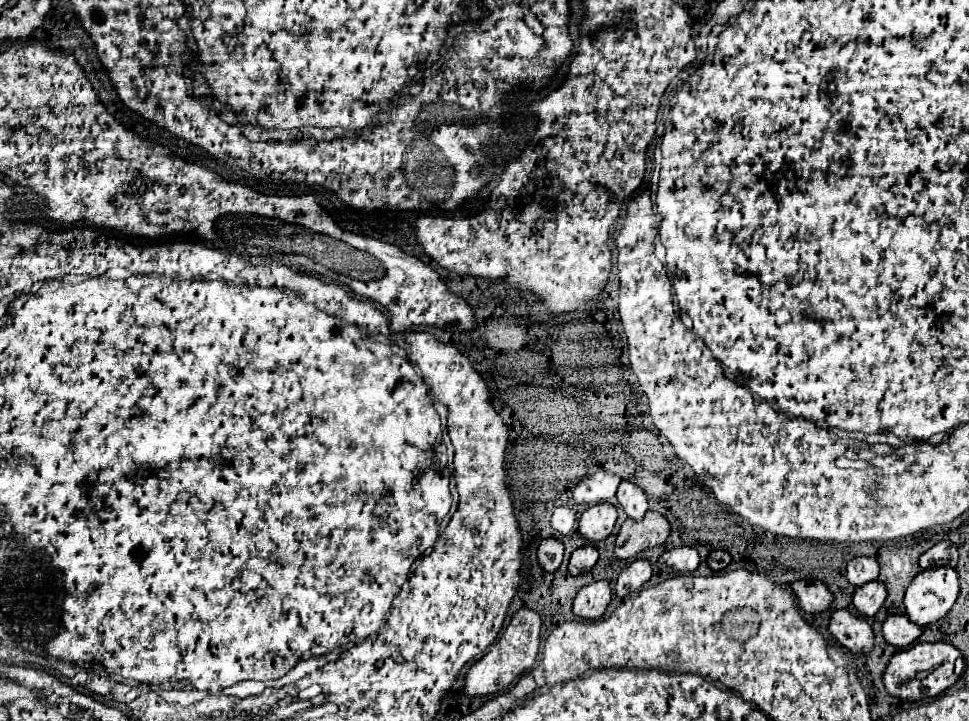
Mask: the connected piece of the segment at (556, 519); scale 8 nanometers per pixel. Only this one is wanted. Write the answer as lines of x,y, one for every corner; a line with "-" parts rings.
567,506
555,508
555,512
551,516
551,526
555,532
569,534
573,530
573,524
575,524
575,512
571,508
567,508

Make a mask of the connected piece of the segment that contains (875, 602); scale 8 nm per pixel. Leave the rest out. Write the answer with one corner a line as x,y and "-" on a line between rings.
875,580
875,582
869,582
865,586
855,588
855,592
853,592
853,606
863,616
873,616
881,608
881,604
885,602
885,596
887,596
885,584

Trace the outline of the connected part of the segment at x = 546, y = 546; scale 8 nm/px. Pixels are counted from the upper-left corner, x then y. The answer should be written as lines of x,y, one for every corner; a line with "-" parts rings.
543,538
537,550
537,558
545,572
555,572
563,560
563,544
557,538

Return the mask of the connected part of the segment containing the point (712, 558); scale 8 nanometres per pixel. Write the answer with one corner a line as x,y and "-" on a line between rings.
713,550
713,552
709,554
709,558
707,558
709,568
715,570
715,572
723,570
729,562
731,562
731,556
729,556
729,552
725,552
725,550

